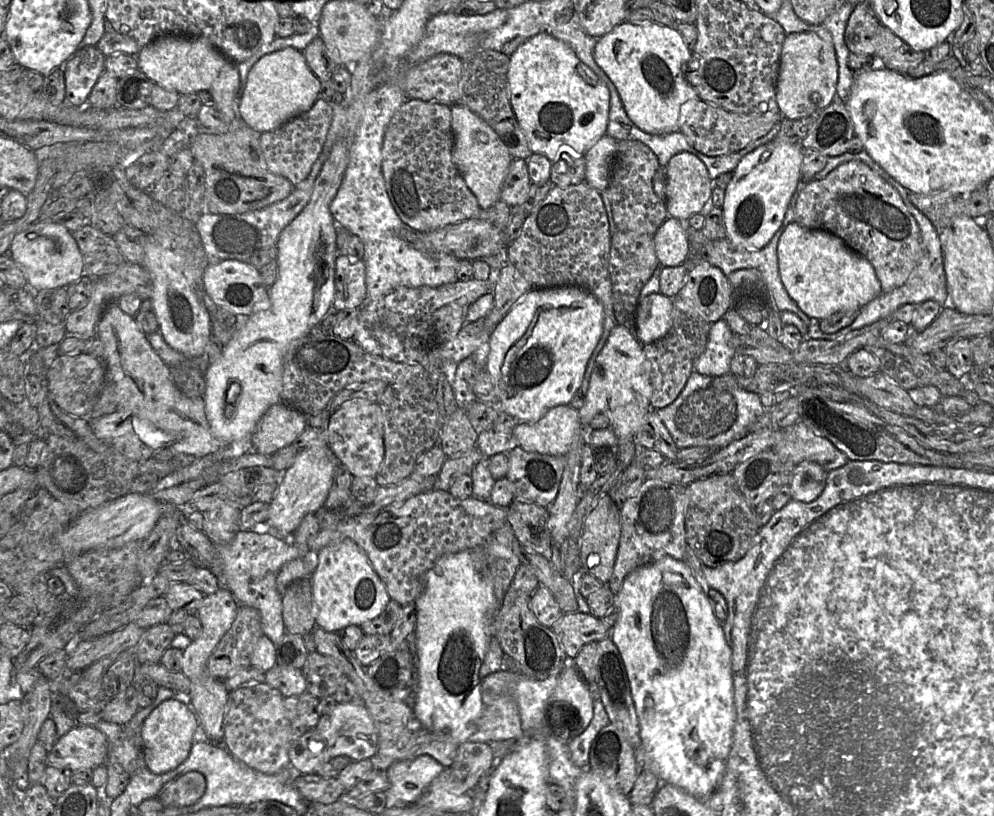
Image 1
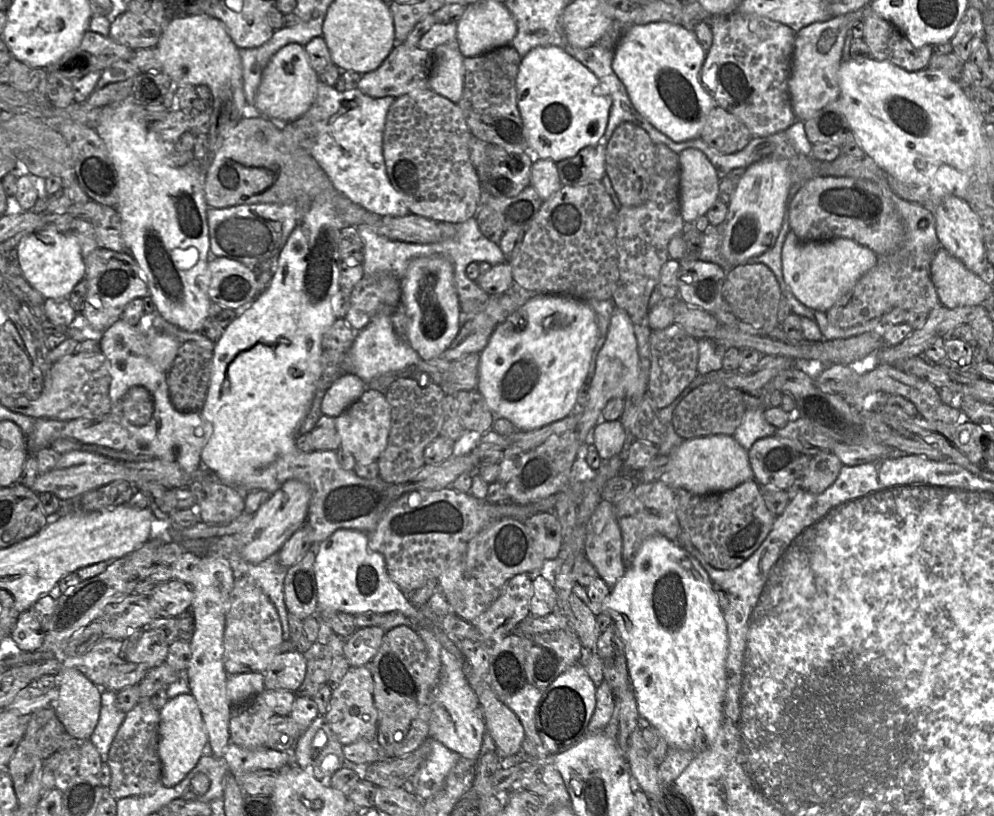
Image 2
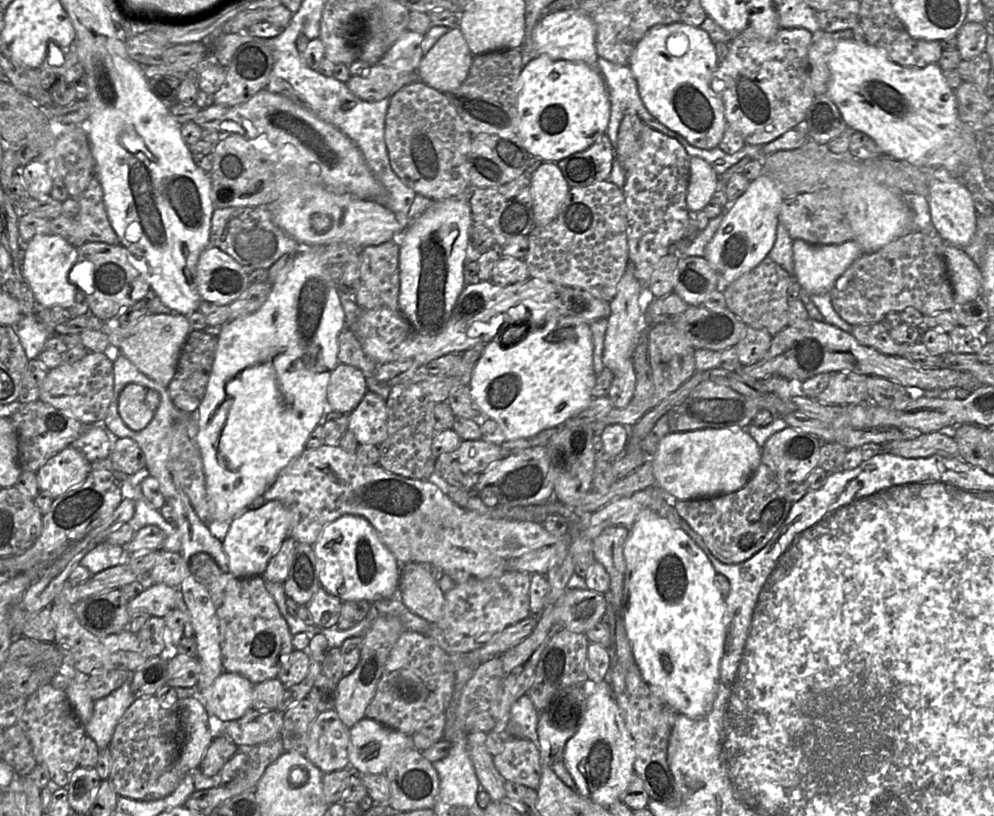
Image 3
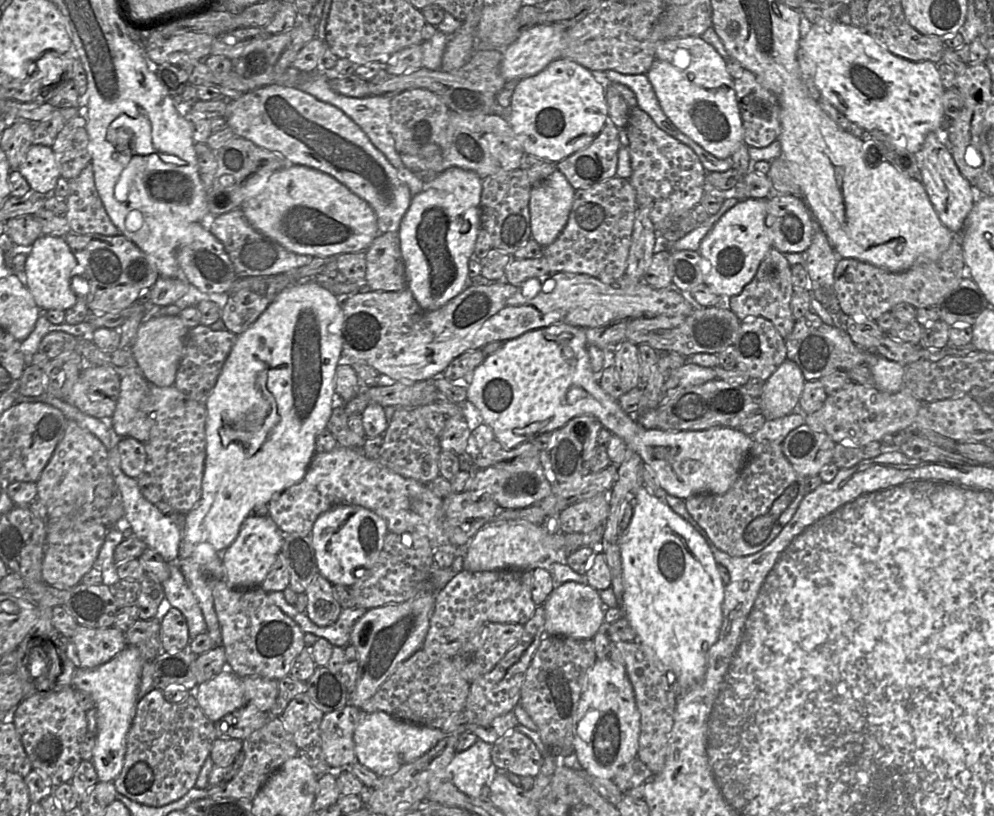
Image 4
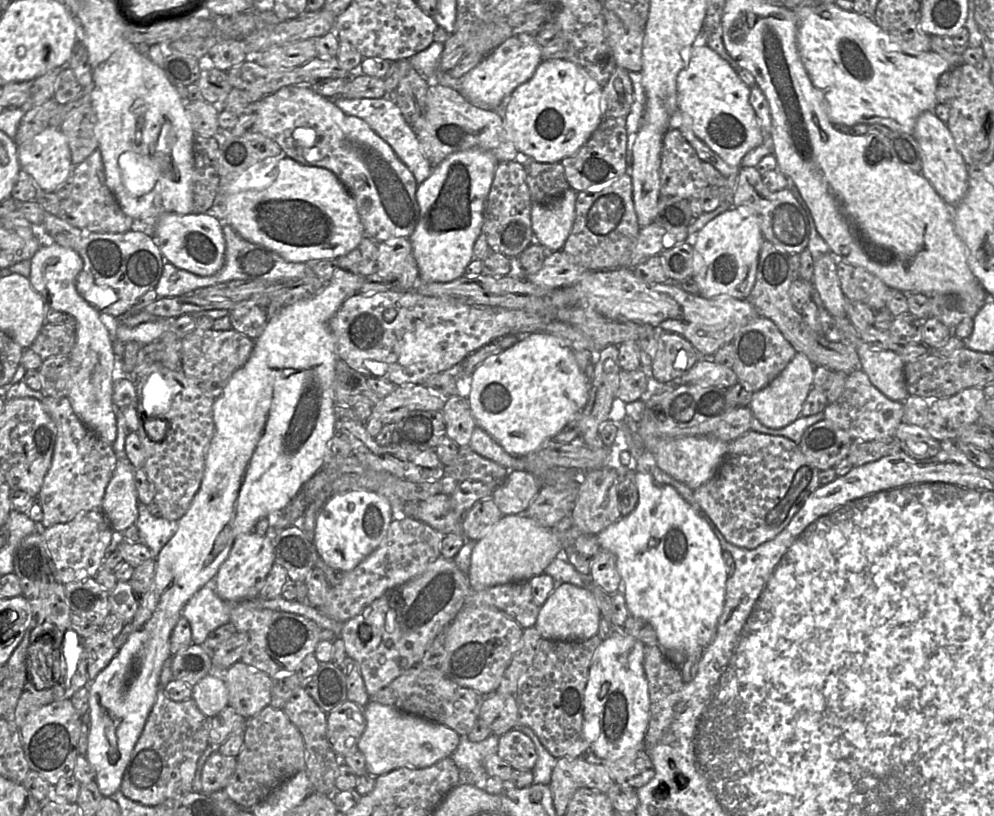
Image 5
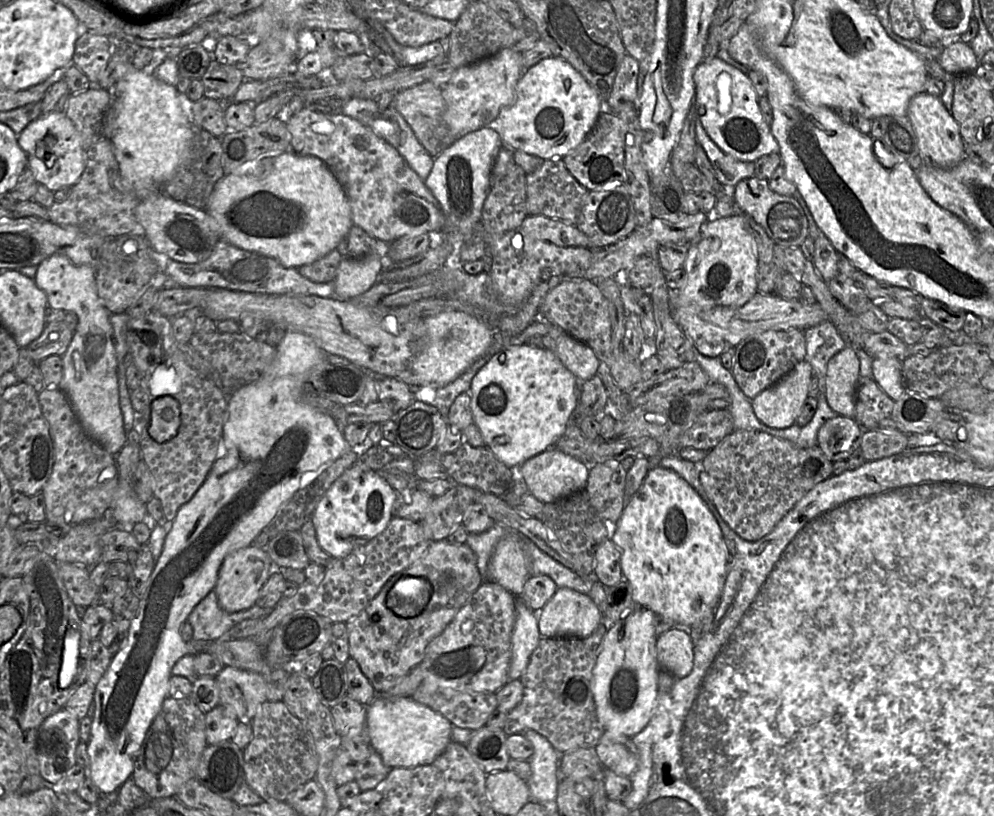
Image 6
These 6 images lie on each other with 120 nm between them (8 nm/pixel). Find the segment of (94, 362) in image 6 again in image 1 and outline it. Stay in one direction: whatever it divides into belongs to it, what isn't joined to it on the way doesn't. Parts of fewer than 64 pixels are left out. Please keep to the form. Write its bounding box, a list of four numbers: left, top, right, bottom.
[8,221,84,291]

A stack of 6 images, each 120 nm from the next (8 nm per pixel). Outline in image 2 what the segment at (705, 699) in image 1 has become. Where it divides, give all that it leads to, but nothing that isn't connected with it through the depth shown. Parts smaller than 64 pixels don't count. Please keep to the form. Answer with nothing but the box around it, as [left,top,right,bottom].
[589,535,728,751]

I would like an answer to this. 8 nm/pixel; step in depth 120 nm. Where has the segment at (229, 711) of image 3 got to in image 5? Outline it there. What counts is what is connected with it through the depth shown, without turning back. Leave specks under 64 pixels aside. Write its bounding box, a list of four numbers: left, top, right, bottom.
[191,672,228,718]

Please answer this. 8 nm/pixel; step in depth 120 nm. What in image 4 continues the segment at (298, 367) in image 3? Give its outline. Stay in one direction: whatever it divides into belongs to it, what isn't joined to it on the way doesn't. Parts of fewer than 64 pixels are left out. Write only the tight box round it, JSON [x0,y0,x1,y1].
[179,281,344,558]

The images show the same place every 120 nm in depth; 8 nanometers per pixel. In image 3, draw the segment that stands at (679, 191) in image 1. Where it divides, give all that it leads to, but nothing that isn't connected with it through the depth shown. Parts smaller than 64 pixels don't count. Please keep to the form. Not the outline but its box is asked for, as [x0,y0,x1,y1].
[686,158,720,214]

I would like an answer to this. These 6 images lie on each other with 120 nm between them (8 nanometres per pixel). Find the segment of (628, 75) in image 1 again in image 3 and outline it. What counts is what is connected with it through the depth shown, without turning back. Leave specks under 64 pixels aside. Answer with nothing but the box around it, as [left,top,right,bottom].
[628,22,727,149]

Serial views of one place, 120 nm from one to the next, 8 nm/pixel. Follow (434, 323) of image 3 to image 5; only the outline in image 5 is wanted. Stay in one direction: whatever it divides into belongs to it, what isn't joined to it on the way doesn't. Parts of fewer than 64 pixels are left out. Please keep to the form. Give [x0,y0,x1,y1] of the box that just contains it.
[408,148,498,283]

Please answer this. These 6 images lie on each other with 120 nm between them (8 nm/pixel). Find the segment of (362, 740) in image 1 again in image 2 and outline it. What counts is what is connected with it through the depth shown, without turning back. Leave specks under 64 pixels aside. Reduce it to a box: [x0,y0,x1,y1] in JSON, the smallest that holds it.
[324,665,378,746]

